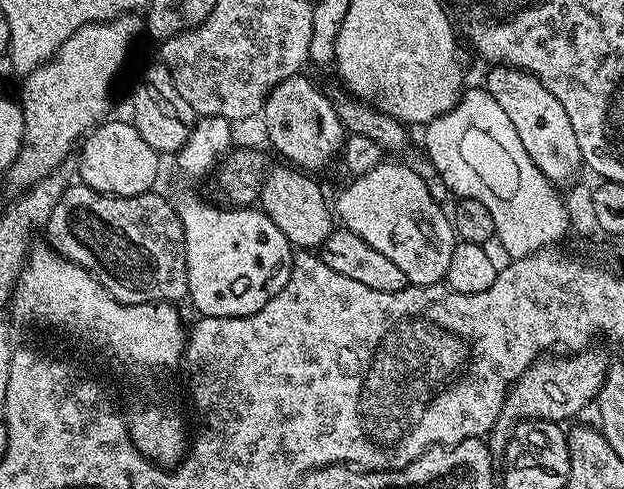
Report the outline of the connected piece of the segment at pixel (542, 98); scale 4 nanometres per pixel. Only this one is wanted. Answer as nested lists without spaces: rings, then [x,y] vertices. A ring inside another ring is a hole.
[[[493,65],[488,70],[489,76],[486,77],[485,83],[483,82],[484,90],[489,91],[491,97],[495,97],[495,101],[499,101],[499,109],[503,109],[503,113],[507,113],[507,117],[511,120],[511,125],[515,125],[515,133],[519,136],[519,141],[523,141],[527,157],[535,161],[539,173],[543,173],[543,177],[547,177],[550,183],[562,185],[561,183],[571,182],[576,177],[577,170],[582,170],[583,164],[579,141],[575,141],[575,129],[571,129],[571,120],[563,110],[563,105],[559,105],[556,97],[531,73],[520,71],[518,67],[504,65]]]

